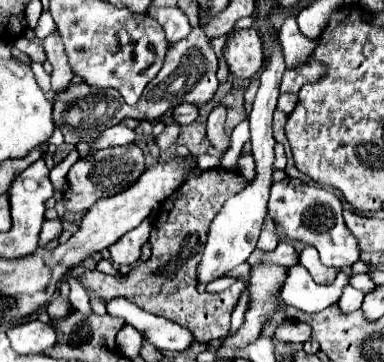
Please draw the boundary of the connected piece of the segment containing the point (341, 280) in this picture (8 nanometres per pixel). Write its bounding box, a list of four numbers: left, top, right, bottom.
[281,264,349,314]

